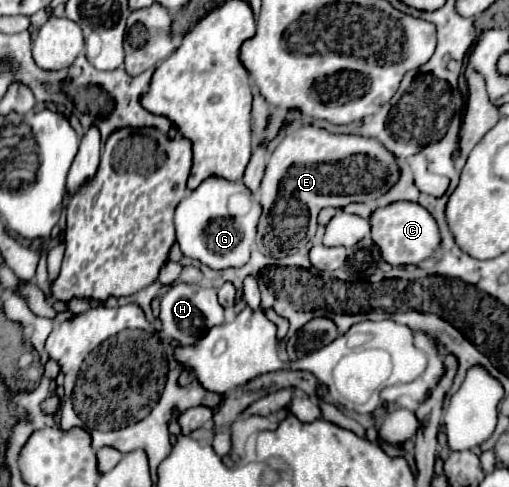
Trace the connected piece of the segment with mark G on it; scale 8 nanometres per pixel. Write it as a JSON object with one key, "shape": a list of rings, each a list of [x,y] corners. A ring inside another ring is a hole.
{"shape":[[[210,177],[196,191],[190,191],[176,207],[176,241],[186,257],[198,259],[210,269],[244,267],[250,259],[250,249],[254,245],[260,215],[262,205],[254,201],[250,189],[242,181],[234,183]],[[234,197],[242,197],[238,199],[240,207],[236,207]]]}

